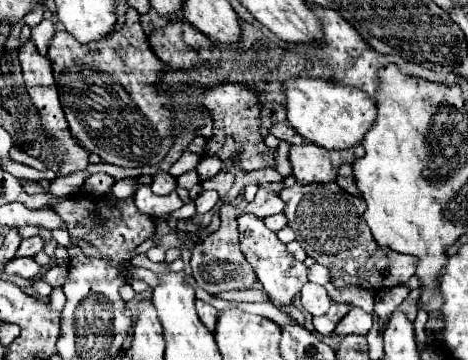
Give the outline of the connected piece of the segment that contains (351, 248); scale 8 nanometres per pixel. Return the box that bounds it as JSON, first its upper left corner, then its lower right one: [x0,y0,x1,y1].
[281,183,417,291]

